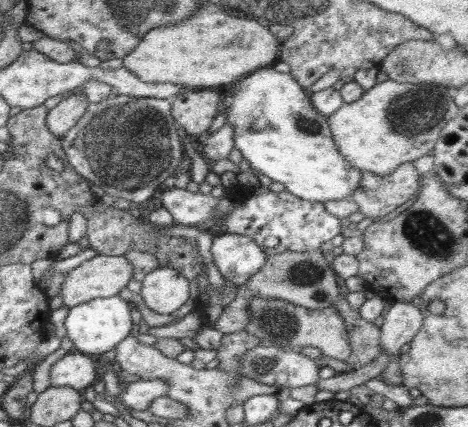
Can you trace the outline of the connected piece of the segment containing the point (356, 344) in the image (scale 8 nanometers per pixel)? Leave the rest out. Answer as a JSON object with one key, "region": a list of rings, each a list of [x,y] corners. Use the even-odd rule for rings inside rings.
{"region":[[[344,295],[336,297],[333,306],[344,321],[353,360],[358,365],[364,366],[384,353],[384,348],[380,345],[381,328],[365,321],[359,314],[359,309],[350,307]]]}

